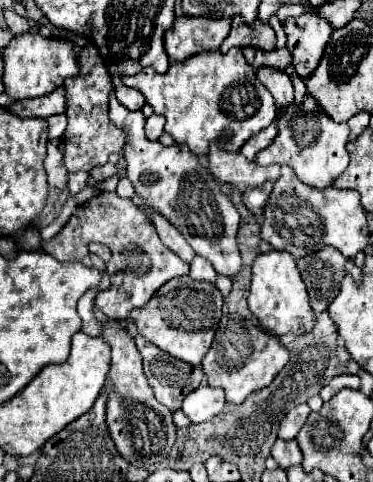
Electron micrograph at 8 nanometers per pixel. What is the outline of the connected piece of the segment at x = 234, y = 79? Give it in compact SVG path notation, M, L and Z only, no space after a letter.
M232 48L226 54L220 50L194 54L182 62L174 62L164 74L148 66L134 76L124 76L122 82L140 90L154 112L166 118L166 132L176 142L186 144L196 156L208 154L210 142L218 142L224 136L232 140L232 150L238 150L250 136L276 120L276 102L256 78L240 48Z

